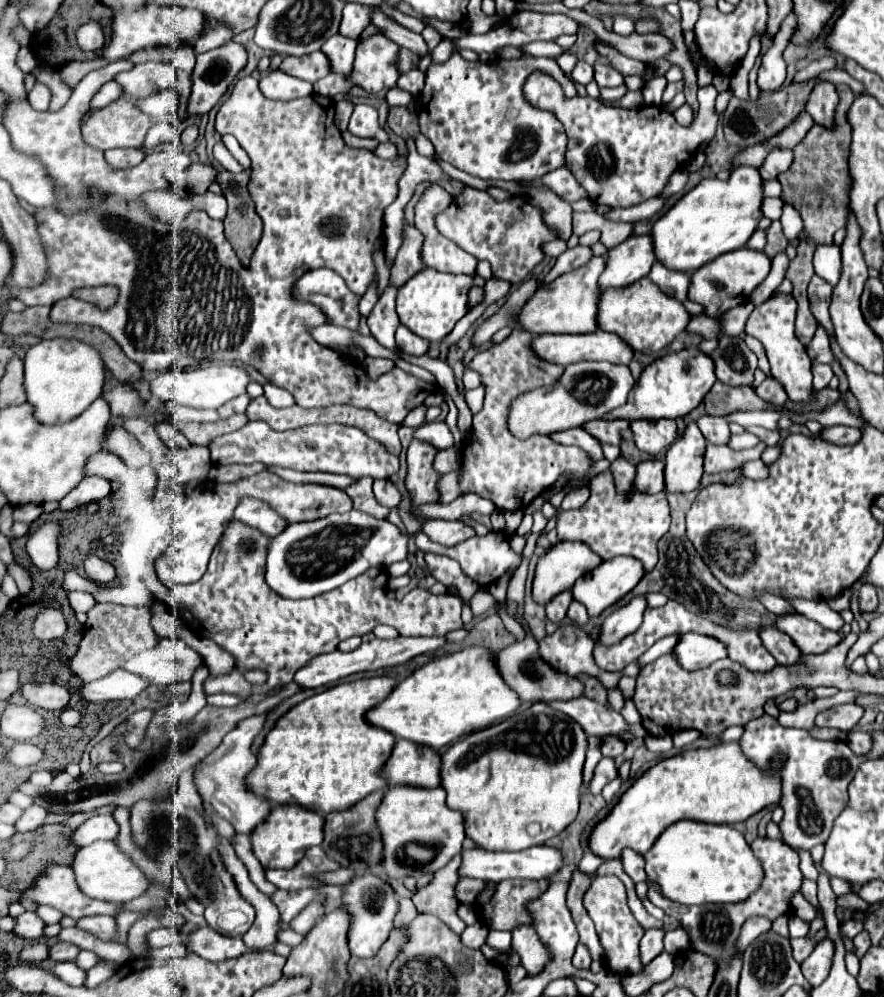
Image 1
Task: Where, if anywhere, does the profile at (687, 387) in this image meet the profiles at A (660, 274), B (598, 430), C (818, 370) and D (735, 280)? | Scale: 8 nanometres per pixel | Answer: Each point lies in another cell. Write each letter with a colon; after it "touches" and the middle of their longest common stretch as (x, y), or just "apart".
A: apart
B: touches (617, 418)
C: apart
D: apart

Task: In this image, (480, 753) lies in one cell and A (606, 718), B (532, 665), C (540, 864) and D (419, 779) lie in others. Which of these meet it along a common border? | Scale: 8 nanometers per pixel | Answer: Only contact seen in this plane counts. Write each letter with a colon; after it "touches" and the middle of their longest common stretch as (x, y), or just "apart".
A: touches (570, 717)
B: touches (541, 701)
C: touches (509, 851)
D: touches (440, 768)

